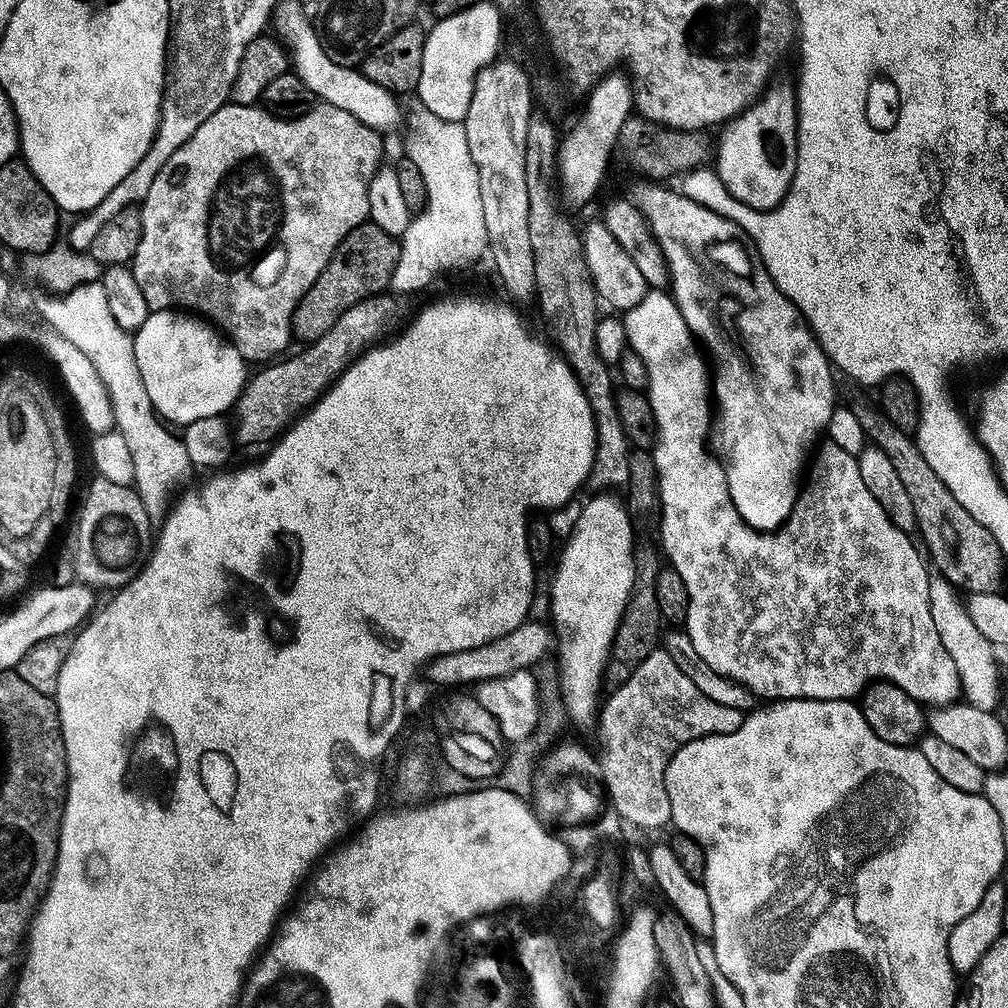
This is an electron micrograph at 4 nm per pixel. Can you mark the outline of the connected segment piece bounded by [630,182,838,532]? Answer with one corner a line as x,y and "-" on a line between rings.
640,182
632,188
630,199
632,205
644,215
644,220
648,228
654,234
654,238
660,247
660,253
664,255
664,262
668,269
668,279
670,281
670,295
676,301
676,306
686,326
691,330
693,336
706,349
710,357
710,392
714,397
715,407
718,409
718,415
714,420
714,427
710,432
710,448
714,453
720,465
724,468
726,482
729,486
730,498
736,507
738,514
752,528
760,532
773,532
788,519
790,510
796,505
798,489
802,484
802,473
806,468
806,461
813,451
812,443
827,429
830,422
830,414
833,408
837,407
836,384
832,381
834,369
828,359
828,355
822,350
822,346
817,342
815,334
809,328
808,323
801,316
799,310
778,290
776,283
770,278
770,274
764,269
764,264
759,255
747,252
736,239
741,239
742,233
739,226
732,220
727,220
725,216
719,216
714,210
694,202
688,196
681,194
679,191
671,192
660,182

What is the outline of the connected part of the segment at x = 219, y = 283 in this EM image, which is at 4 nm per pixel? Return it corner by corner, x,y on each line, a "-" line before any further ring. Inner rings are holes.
229,102
214,110
214,114
210,114
210,118
206,118
206,122
202,122
202,126
194,130
190,139
178,146
178,150
174,150
174,155
167,160
166,166
158,170
158,178
154,178
150,190
146,190
146,198
139,205
142,230
138,238
138,250
130,267
134,282
138,282
138,290
142,292
142,298
146,298
146,306
149,310
187,310
189,313
199,314
227,337
238,350
238,354
242,354
245,362
275,361
284,352
282,350
287,346
288,340
293,339
292,312
298,302
306,294
306,290
310,290
318,274
322,274
338,242
342,242
342,238
346,238
346,234
350,234
354,226
369,219
368,187
381,167
380,155
384,152
384,144
380,140
383,140
381,133
358,122
354,114
323,102
317,103
305,116
296,116
293,120
281,120
267,108
256,104

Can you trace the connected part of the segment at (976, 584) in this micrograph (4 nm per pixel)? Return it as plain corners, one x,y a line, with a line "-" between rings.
864,400
851,401
854,414
858,414
858,422
862,422
865,437
876,445
890,458
910,502
914,505
914,516
919,539
925,542
927,555
937,573
954,588
965,593
994,593
1001,591
1004,578
1005,553
998,546
990,530
980,522
952,494
938,474
926,462
920,453
919,446
909,433
898,430
890,418
882,415
875,403
867,404

